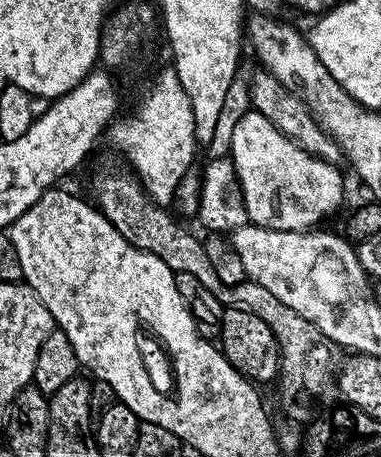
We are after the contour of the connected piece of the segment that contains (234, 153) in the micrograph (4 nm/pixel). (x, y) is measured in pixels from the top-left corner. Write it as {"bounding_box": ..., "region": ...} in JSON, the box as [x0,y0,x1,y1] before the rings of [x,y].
{"bounding_box":[229,111,343,231],"region":[[[247,111],[247,114],[236,123],[231,129],[231,150],[229,156],[232,164],[235,165],[235,175],[239,180],[239,189],[243,193],[243,203],[247,212],[247,219],[250,224],[259,225],[262,229],[276,229],[277,231],[307,231],[318,221],[326,219],[330,213],[335,213],[339,209],[339,204],[343,201],[343,177],[335,170],[336,166],[330,162],[323,161],[320,157],[315,157],[311,153],[304,151],[295,141],[291,141],[277,127],[273,127],[273,123],[269,123],[269,119],[265,119],[265,115],[254,111]]]}

